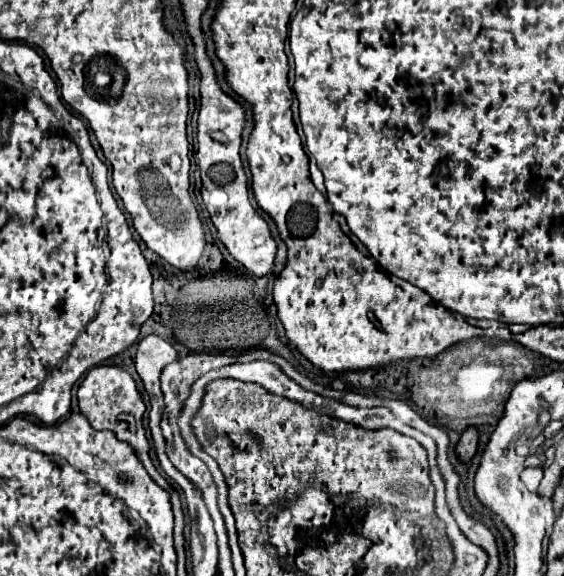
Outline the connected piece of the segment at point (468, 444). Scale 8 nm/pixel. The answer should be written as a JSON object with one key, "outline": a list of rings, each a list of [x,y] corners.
{"outline":[[[471,426],[471,428],[467,428],[463,432],[463,436],[461,436],[459,444],[457,444],[457,456],[461,460],[465,460],[465,462],[471,460],[473,454],[477,452],[477,446],[479,446],[479,430],[475,426]]]}

